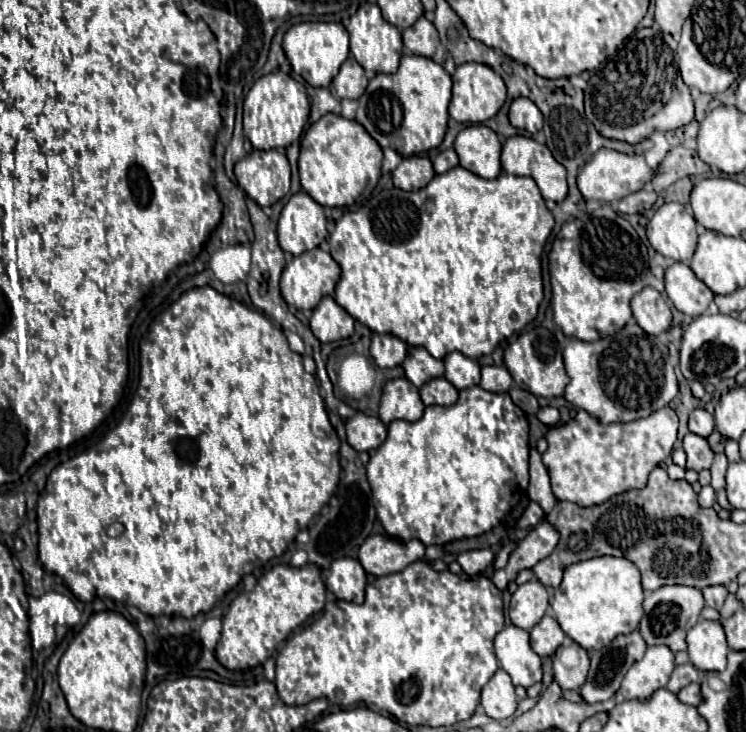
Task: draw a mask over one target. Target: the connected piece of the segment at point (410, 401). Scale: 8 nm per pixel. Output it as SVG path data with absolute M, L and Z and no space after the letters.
M405 377L391 379L383 385L381 405L379 405L379 419L387 425L393 419L417 421L423 415L423 401L419 397L419 389L411 385Z

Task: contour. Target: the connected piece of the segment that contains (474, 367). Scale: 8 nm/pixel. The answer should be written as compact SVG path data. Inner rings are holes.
M459 351L447 353L443 357L445 363L445 379L451 381L457 389L467 389L471 385L479 385L479 363L475 359L465 357Z

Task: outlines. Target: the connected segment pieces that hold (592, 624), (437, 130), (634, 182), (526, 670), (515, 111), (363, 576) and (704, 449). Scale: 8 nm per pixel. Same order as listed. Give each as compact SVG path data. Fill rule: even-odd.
M593 557L569 565L561 585L551 599L553 613L561 629L583 649L603 649L617 635L627 635L637 629L643 615L643 587L639 569L617 557Z
M403 55L397 73L377 73L363 97L359 97L357 121L385 149L391 147L403 157L439 147L447 129L447 107L451 101L451 75L433 59Z
M599 149L579 171L577 175L577 187L583 193L585 199L597 199L597 201L617 201L619 197L625 197L629 193L635 193L645 187L647 181L651 181L657 175L657 169L649 167L645 163L643 155L625 155L615 149Z
M507 625L503 631L497 633L495 637L495 655L499 665L509 673L513 685L523 685L525 689L531 687L533 683L541 681L541 657L529 647L529 633L525 629L519 629L515 625Z
M517 97L509 107L509 121L525 135L533 135L543 127L543 115L527 97Z
M343 557L343 559L337 559L337 561L331 563L325 585L337 599L363 603L365 585L367 585L367 573L359 565L357 559Z
M687 433L683 437L683 449L687 453L687 469L701 471L701 469L711 467L715 453L711 451L711 447L709 447L705 437L695 435L695 433Z

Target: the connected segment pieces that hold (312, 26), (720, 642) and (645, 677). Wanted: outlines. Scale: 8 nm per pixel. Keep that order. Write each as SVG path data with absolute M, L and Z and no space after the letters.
M307 21L293 25L283 37L283 51L293 67L309 85L313 87L329 87L339 65L349 55L349 34L341 23L323 23L323 21Z
M699 619L687 631L689 659L699 671L723 671L727 665L729 645L719 621Z
M665 645L647 647L641 661L637 661L625 675L619 693L625 699L647 699L653 691L667 685L675 667L675 655Z

